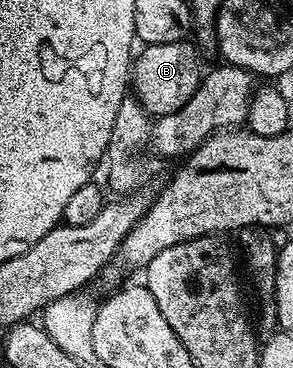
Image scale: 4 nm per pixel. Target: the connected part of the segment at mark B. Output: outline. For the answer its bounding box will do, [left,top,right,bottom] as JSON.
[129,41,201,116]

